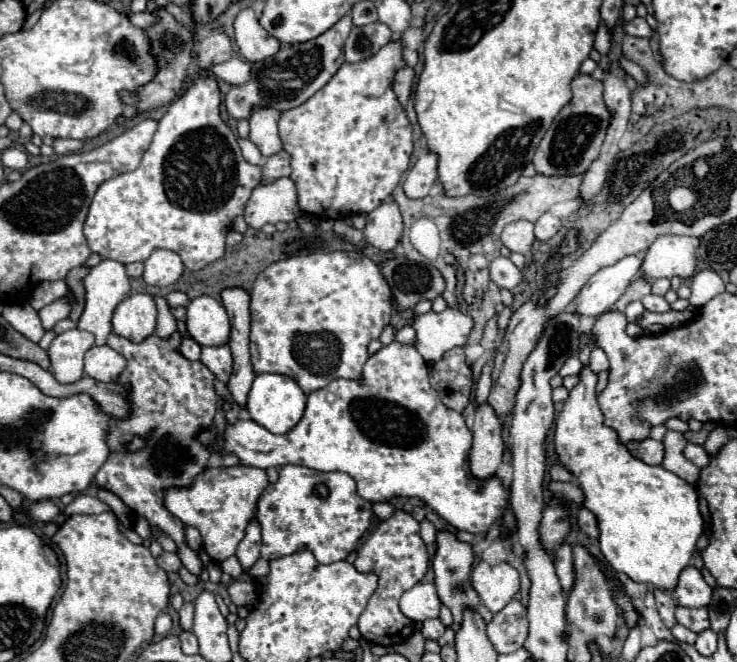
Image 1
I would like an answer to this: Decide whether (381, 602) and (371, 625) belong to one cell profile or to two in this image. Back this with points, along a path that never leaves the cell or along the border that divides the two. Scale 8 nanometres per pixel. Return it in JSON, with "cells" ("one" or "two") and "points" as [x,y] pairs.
{"cells":"one","points":[[374,618]]}

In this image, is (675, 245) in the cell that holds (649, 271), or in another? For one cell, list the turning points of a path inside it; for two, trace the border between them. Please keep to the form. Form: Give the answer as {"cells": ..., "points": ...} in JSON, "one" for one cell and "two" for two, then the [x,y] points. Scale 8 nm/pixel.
{"cells":"one","points":[[664,260]]}

